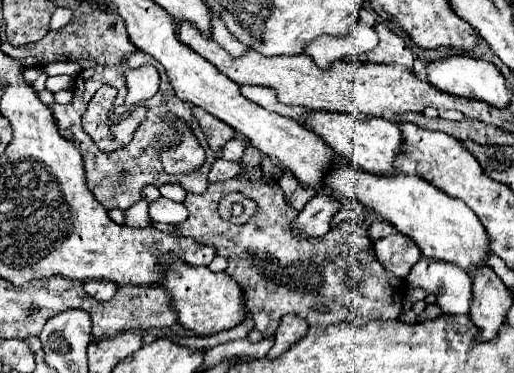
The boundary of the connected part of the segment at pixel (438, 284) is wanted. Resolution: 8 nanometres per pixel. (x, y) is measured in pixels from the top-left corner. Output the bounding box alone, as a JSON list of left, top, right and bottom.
[407,258,471,314]

